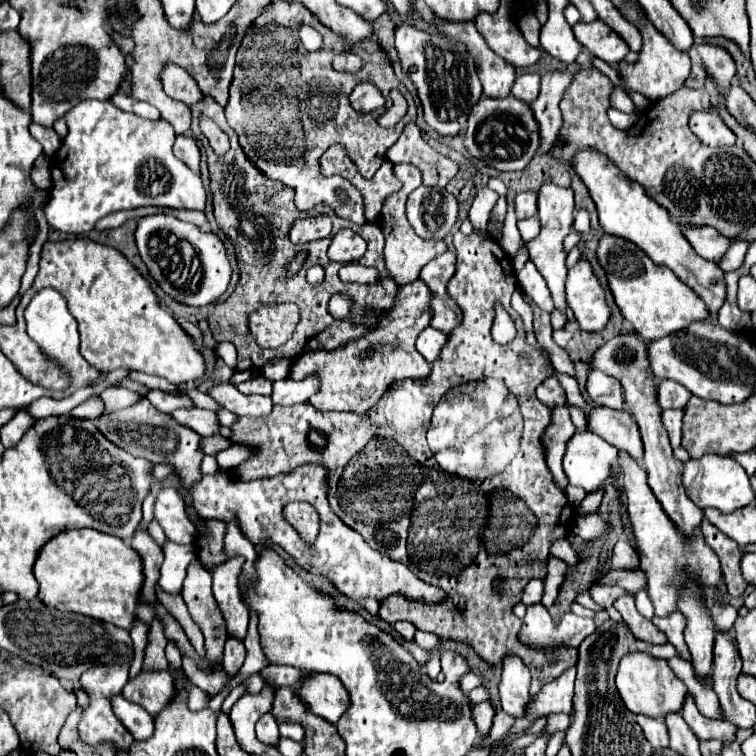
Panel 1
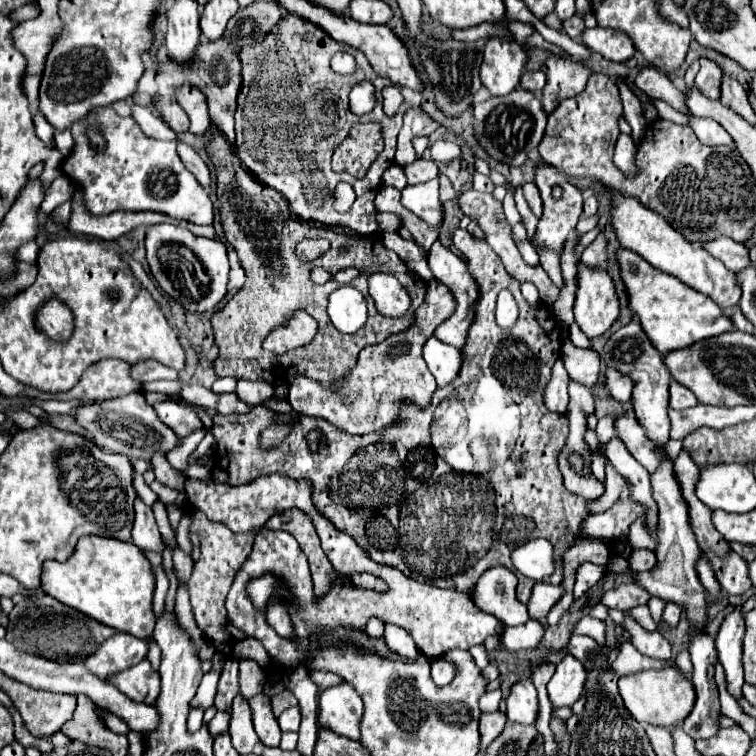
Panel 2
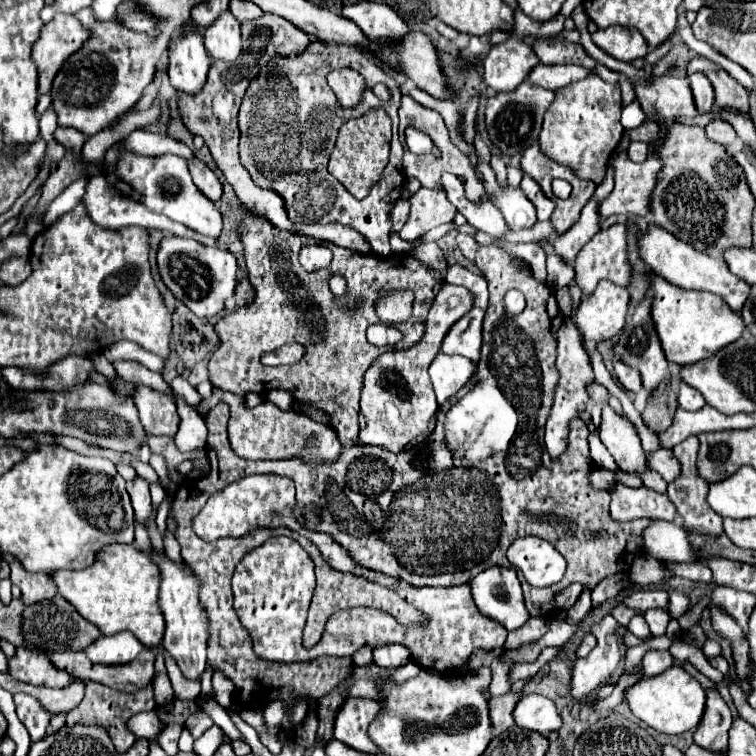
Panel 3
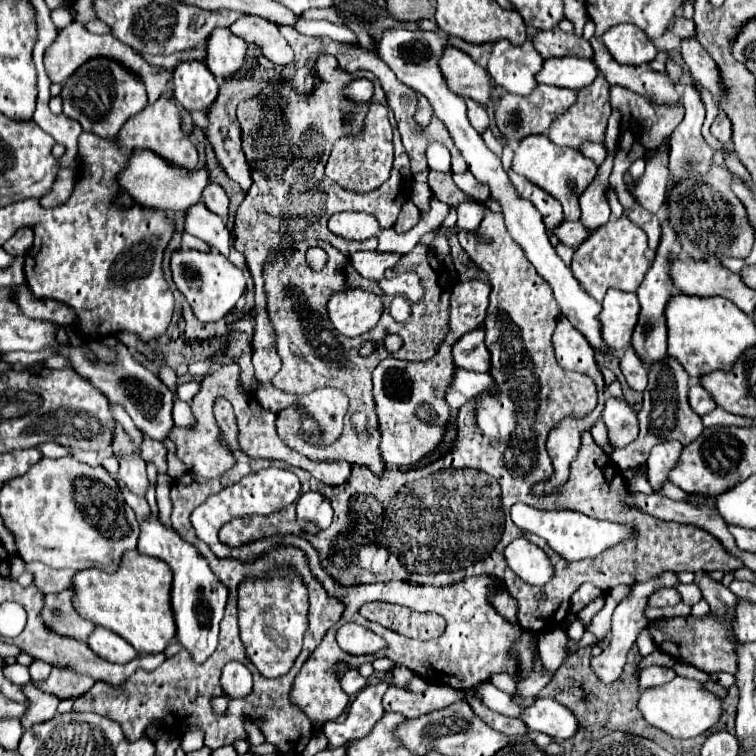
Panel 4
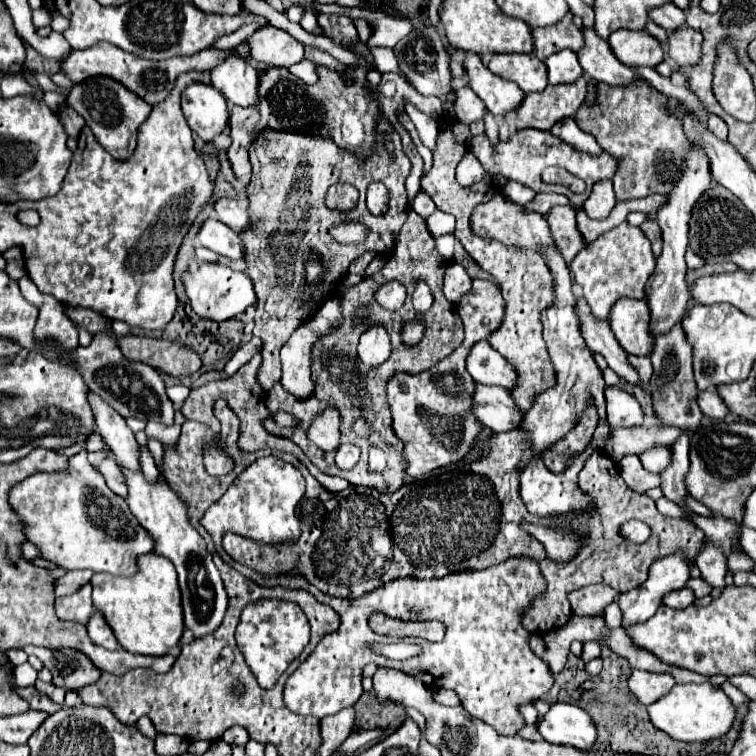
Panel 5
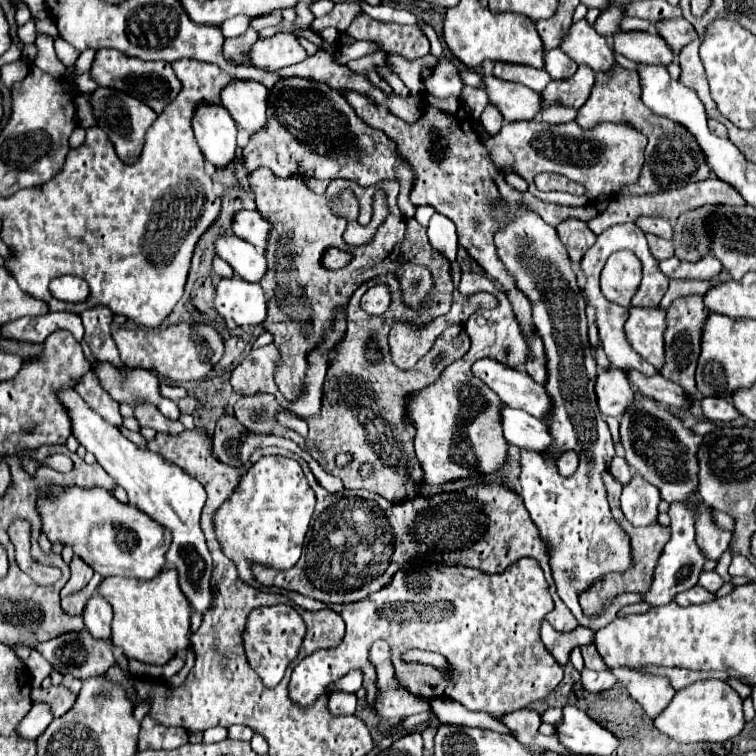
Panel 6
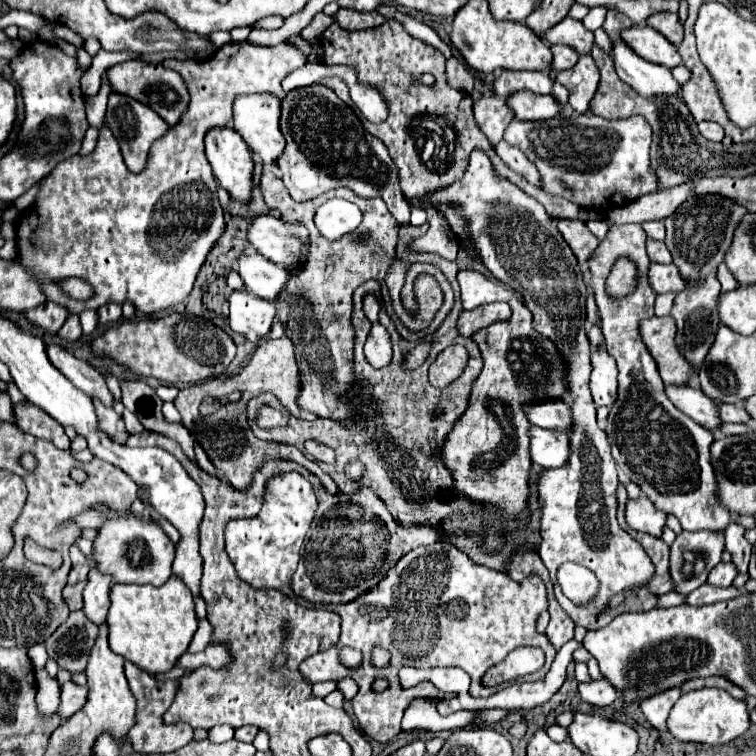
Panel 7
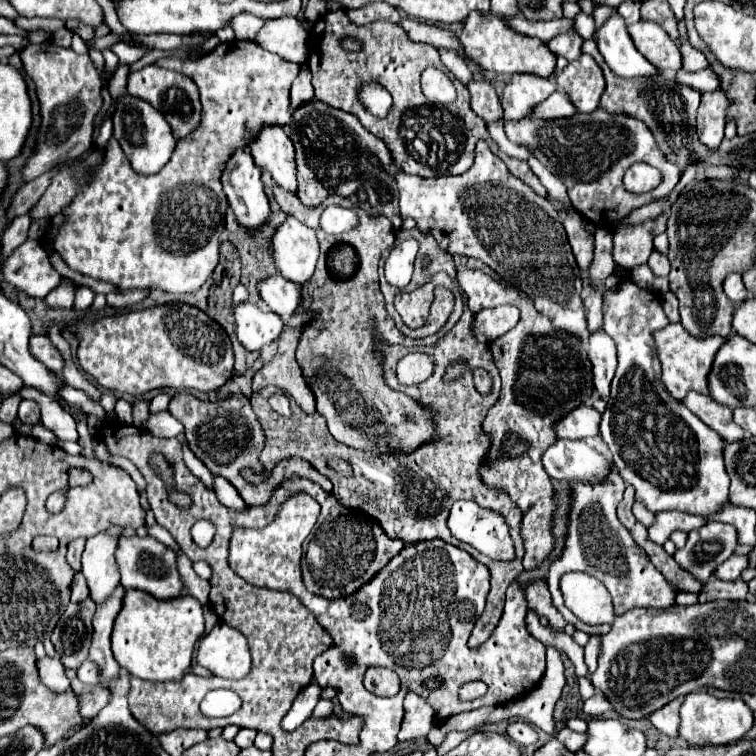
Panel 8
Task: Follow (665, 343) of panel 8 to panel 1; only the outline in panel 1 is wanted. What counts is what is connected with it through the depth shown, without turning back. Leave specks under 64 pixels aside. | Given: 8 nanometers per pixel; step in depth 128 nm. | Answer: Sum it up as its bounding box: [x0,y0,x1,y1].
[566,258,610,332]

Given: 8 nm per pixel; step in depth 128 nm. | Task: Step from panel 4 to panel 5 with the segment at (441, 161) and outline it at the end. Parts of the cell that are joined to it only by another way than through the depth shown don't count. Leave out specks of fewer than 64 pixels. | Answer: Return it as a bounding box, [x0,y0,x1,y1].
[404,102,438,150]

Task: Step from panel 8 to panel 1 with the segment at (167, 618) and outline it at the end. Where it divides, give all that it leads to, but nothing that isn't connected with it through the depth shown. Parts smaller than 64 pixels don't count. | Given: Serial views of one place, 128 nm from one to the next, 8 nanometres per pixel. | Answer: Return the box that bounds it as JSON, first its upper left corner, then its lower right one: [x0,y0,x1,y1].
[34,528,144,630]

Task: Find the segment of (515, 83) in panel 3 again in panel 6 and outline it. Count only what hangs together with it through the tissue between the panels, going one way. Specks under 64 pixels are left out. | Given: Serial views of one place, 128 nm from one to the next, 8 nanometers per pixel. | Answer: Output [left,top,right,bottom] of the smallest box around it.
[494,62,550,92]

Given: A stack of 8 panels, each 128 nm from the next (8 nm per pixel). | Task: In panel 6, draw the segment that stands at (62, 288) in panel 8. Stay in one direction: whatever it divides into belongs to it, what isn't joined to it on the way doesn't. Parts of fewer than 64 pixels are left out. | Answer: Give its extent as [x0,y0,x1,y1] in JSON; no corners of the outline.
[2,312,84,342]

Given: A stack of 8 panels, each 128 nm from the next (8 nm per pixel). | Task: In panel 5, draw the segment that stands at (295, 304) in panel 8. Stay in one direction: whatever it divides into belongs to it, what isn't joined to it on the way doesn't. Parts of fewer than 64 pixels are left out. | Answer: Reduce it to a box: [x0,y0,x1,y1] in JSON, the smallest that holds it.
[196,218,244,260]

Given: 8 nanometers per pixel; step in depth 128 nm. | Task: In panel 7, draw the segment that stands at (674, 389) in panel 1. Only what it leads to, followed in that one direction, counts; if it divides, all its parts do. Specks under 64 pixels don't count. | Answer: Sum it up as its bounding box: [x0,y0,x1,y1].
[720,404,750,422]

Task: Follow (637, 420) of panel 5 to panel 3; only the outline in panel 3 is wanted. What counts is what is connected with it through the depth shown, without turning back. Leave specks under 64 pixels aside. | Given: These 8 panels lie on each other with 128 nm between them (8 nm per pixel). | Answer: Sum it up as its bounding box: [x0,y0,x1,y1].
[600,406,644,470]

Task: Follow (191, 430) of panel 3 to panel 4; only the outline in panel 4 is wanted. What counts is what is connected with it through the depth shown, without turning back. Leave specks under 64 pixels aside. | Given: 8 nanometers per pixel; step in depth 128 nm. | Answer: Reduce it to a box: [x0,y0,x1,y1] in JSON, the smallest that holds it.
[158,366,194,426]

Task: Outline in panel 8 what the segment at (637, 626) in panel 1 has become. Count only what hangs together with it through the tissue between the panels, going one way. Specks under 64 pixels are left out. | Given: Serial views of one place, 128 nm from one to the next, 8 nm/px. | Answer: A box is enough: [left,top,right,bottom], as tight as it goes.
[650,698,682,736]

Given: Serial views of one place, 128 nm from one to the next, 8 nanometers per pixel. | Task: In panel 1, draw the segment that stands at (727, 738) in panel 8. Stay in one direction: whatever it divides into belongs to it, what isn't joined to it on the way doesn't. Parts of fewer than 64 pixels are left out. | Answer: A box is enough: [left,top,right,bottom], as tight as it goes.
[616,654,688,720]

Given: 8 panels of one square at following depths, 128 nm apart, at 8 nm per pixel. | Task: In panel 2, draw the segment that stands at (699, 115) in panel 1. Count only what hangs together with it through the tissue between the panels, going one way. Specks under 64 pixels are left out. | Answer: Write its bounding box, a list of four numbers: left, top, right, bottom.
[634,67,732,146]

